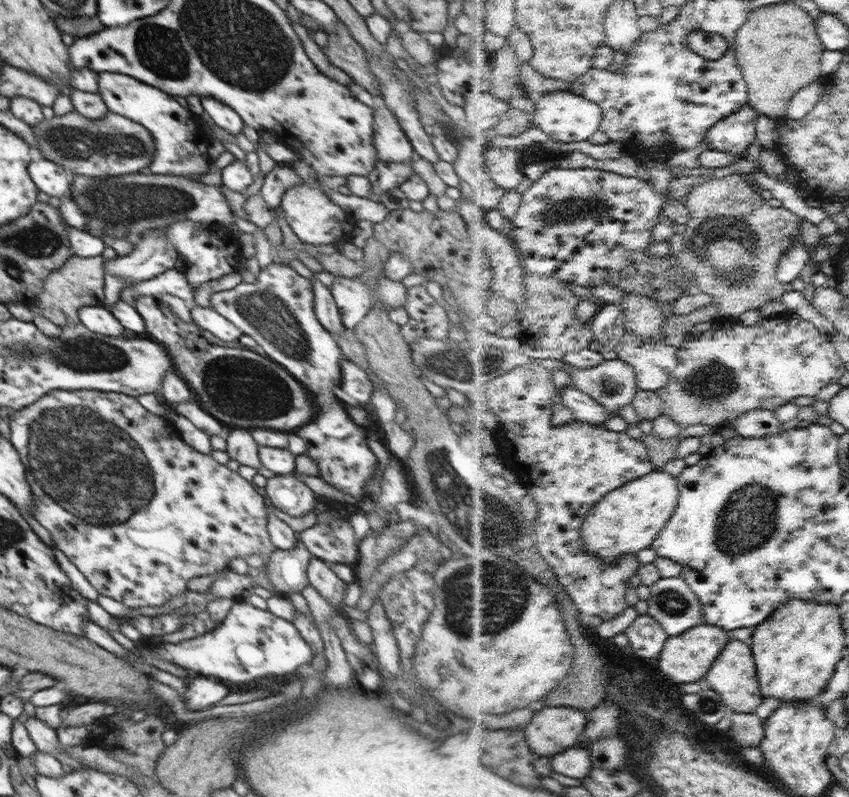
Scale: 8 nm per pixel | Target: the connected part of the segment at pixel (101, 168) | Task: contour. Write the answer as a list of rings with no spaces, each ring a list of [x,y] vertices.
[[[108,111],[104,116],[94,120],[76,112],[71,112],[60,117],[44,119],[31,127],[35,132],[34,138],[38,142],[38,150],[40,150],[44,159],[63,166],[71,177],[74,174],[76,176],[105,177],[137,173],[151,165],[152,157],[156,153],[151,132],[141,124],[115,112]]]

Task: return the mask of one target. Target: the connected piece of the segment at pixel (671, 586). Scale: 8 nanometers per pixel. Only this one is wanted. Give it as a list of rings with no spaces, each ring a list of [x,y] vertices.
[[[681,575],[662,577],[650,590],[649,614],[657,618],[671,637],[707,623],[703,600]]]

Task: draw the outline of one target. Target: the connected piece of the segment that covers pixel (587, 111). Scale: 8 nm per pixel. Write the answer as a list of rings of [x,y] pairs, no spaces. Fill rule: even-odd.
[[[570,90],[550,92],[541,97],[536,105],[534,125],[544,130],[554,140],[569,144],[590,140],[603,126],[604,109],[595,100],[577,95]]]

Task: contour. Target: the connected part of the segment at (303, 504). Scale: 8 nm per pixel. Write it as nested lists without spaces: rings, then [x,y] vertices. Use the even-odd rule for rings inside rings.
[[[275,475],[272,478],[267,478],[268,484],[261,491],[267,499],[267,503],[272,507],[281,510],[282,512],[290,515],[291,517],[303,517],[308,512],[314,509],[314,503],[317,496],[312,490],[301,482],[299,478],[294,475]]]

